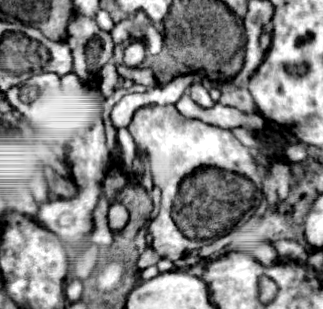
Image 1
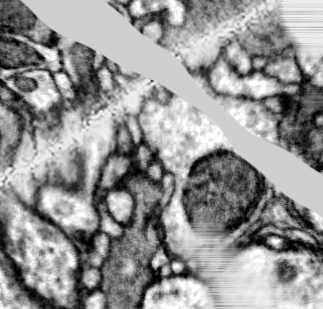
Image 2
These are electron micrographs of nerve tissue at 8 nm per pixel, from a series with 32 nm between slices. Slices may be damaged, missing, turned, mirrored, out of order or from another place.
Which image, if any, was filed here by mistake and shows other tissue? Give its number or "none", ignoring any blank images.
none

